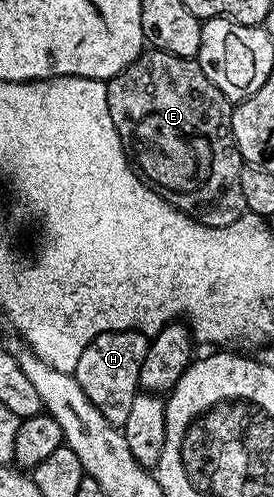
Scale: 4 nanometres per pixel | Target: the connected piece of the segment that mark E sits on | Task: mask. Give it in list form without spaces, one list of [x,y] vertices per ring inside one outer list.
[[[148,48],[128,69],[121,71],[107,82],[107,102],[109,103],[109,115],[113,115],[113,127],[117,127],[117,135],[123,140],[123,148],[127,150],[130,160],[137,166],[138,172],[142,174],[147,184],[155,188],[173,208],[180,209],[182,213],[187,213],[197,223],[209,227],[225,227],[245,212],[247,207],[245,195],[241,195],[241,171],[245,162],[243,156],[239,154],[239,148],[233,139],[231,130],[233,105],[228,97],[211,82],[209,75],[205,75],[205,71],[201,71],[198,60],[178,57],[160,49]]]

